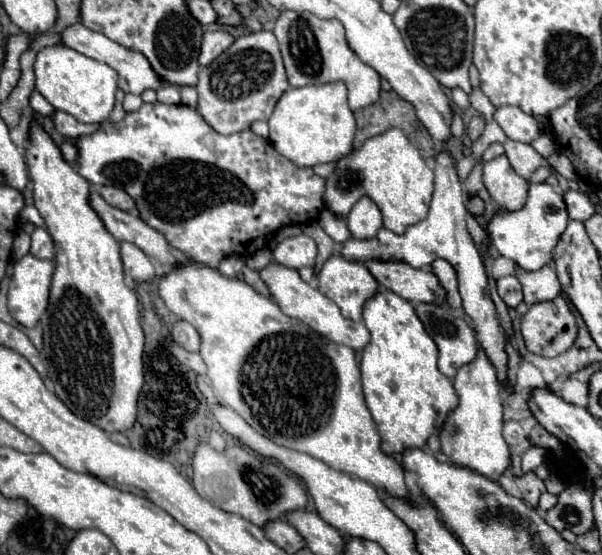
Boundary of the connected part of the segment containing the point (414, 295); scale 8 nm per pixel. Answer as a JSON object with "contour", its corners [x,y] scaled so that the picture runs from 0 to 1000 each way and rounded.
{"contour":[[[605,472],[628,512],[681,544],[728,544],[738,551],[738,523],[718,490],[671,479],[671,472]]]}

